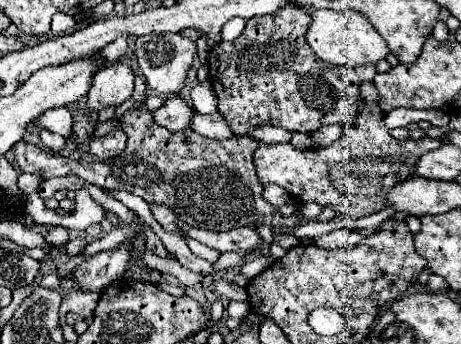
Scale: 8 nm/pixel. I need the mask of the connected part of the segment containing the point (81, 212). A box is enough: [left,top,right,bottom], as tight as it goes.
[61,188,107,230]

